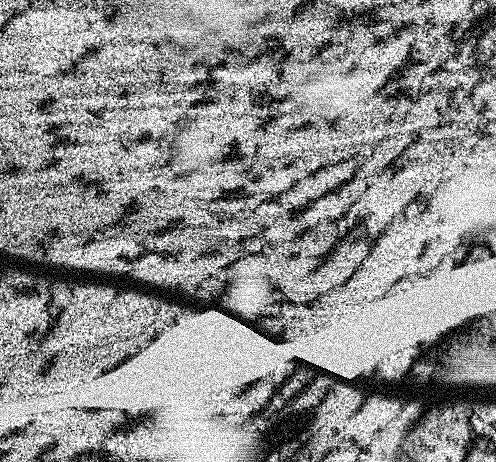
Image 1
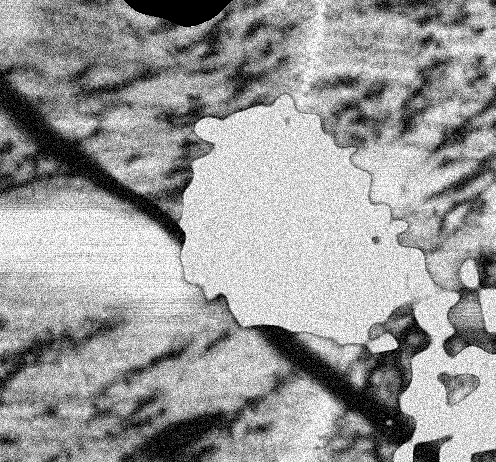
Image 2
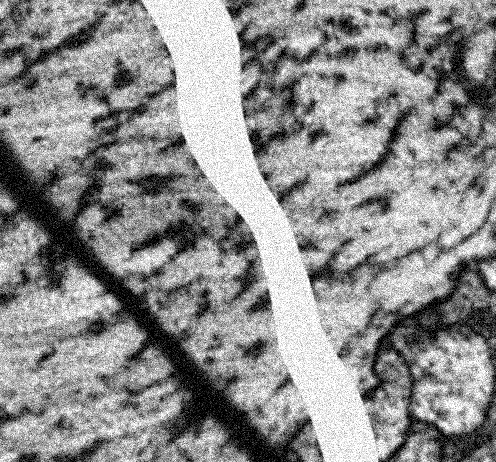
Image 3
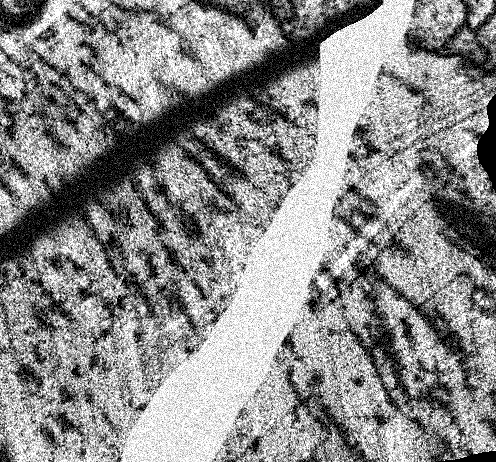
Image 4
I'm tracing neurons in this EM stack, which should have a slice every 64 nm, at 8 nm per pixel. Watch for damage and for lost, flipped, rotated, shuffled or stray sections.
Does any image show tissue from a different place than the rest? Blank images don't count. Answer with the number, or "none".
none

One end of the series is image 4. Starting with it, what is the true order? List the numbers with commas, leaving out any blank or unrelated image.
4, 2, 3, 1

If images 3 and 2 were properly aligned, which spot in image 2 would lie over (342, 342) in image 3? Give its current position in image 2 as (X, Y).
(338, 358)

